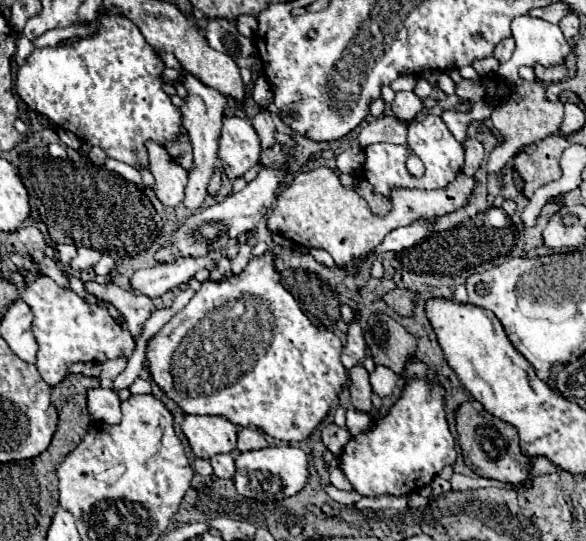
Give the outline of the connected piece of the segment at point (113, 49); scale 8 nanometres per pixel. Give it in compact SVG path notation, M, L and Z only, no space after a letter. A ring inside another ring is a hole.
M98 16L102 28L92 38L74 38L72 44L34 50L16 74L16 90L20 98L36 112L48 116L54 125L70 130L80 140L102 146L110 158L130 164L134 168L148 168L146 142L152 140L160 146L178 142L182 132L182 112L172 104L170 96L162 90L162 72L166 68L158 52L144 40L142 32L126 16Z

